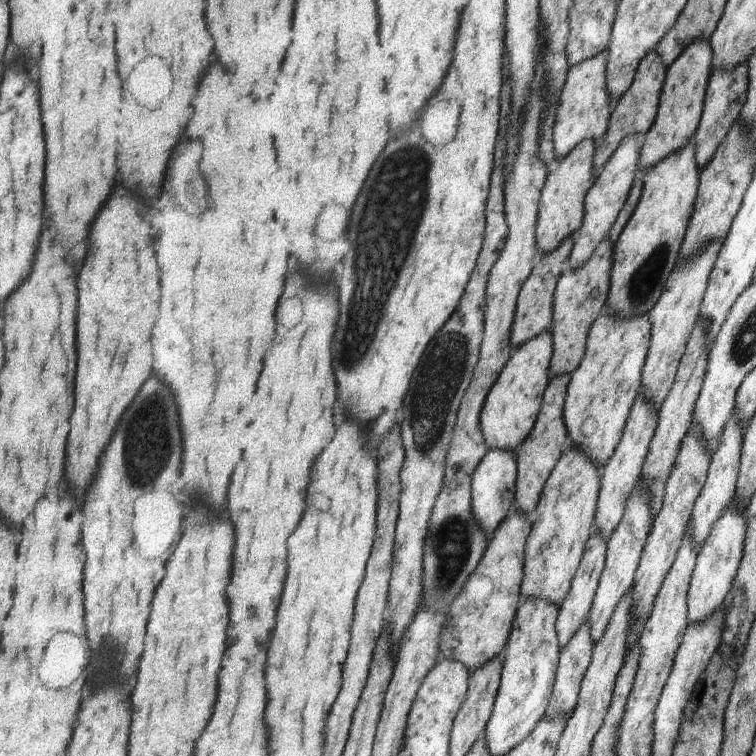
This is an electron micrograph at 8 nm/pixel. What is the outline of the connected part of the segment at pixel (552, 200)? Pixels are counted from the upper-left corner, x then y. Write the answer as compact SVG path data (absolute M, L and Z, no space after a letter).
M582 140L569 154L556 160L550 167L538 200L534 232L535 248L542 250L542 254L555 250L565 238L569 238L579 230L584 213L584 196L594 181L591 168L593 152L594 141Z

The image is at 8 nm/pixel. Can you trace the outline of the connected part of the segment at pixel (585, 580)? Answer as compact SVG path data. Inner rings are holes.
M591 531L575 574L573 574L573 578L571 579L569 590L558 606L554 624L557 644L559 644L558 652L561 652L561 648L569 642L569 638L573 638L573 634L579 630L579 626L586 621L588 610L590 609L592 598L597 588L598 578L604 567L605 552L605 540L603 540L599 534L595 534L594 531Z

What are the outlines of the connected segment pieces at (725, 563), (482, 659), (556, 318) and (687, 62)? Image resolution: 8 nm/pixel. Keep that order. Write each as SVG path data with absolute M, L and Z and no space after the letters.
M731 499L729 506L723 510L723 514L713 522L709 536L698 547L692 575L687 588L687 626L693 622L701 622L707 618L713 610L721 607L727 600L732 580L737 572L743 550L743 538L745 538L745 520L741 516L746 508L741 508L735 500Z
M521 512L505 518L487 541L476 570L461 586L461 594L451 604L444 632L441 633L440 654L444 659L461 662L469 673L495 658L507 642L513 616L516 616L519 582L524 576L521 564L524 564L524 546L530 526L531 523Z
M605 237L597 243L597 248L593 250L589 260L581 268L577 268L577 270L570 268L557 279L552 296L552 316L549 328L552 340L552 355L548 368L549 378L571 374L579 366L579 361L584 353L588 328L599 316L607 298L612 248L612 243Z
M693 40L683 52L666 68L661 92L658 96L657 114L643 136L643 145L638 150L637 172L649 170L659 160L683 148L694 135L703 108L705 86L709 80L711 50L708 40Z

